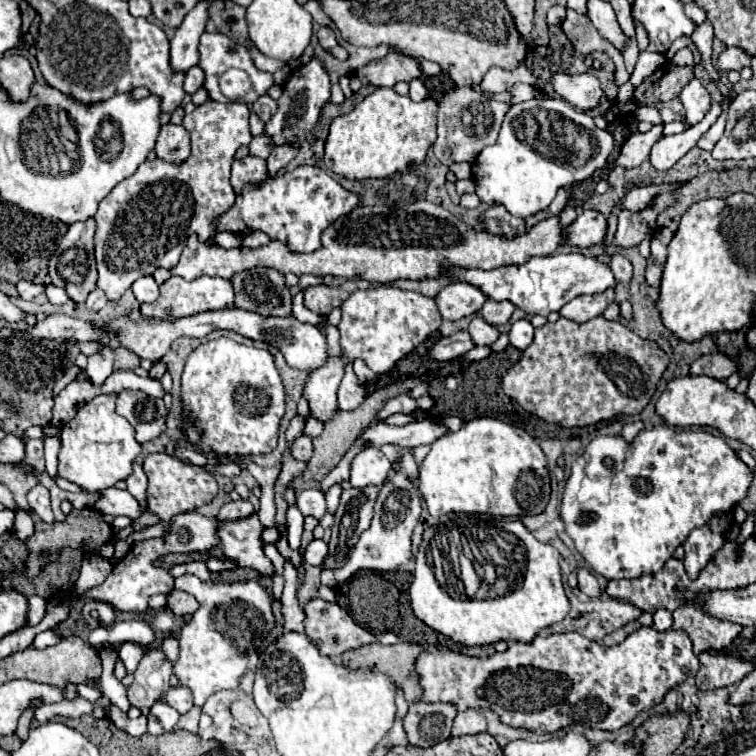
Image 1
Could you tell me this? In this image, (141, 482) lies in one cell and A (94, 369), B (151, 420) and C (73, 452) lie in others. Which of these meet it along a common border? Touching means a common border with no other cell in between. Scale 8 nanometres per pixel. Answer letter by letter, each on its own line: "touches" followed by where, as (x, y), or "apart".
A: apart
B: apart
C: touches (131, 472)

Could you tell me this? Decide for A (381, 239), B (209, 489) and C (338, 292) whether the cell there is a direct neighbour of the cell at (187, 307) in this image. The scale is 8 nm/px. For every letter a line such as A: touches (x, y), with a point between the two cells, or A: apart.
A: touches (199, 277)
B: apart
C: apart

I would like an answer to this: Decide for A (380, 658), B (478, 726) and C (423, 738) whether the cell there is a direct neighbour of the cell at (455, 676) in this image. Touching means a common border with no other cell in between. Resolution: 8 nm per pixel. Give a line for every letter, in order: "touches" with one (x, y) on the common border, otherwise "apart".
A: touches (417, 672)
B: touches (471, 707)
C: touches (441, 701)

